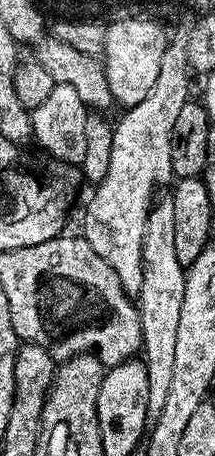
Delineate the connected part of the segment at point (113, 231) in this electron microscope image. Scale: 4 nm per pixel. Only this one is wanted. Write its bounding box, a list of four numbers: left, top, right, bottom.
[81,40,193,295]

